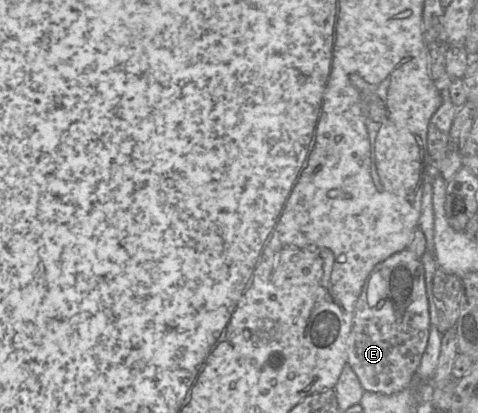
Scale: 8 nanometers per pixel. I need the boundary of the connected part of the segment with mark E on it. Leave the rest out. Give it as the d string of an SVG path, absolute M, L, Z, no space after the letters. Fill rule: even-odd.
M408 249L401 250L377 264L367 277L357 306L355 307L352 327L347 340L347 364L349 364L357 375L365 391L393 394L407 388L420 364L421 358L427 346L430 331L429 302L426 295L424 269L421 259Z

